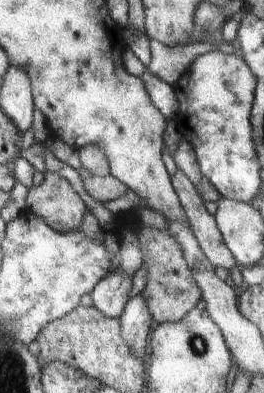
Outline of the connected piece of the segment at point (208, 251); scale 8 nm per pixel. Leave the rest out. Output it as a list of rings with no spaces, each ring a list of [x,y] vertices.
[[[171,167],[170,173],[174,191],[189,219],[189,226],[198,240],[200,249],[215,268],[224,267],[230,271],[237,263],[224,243],[215,217],[208,213],[200,193],[181,169]]]

